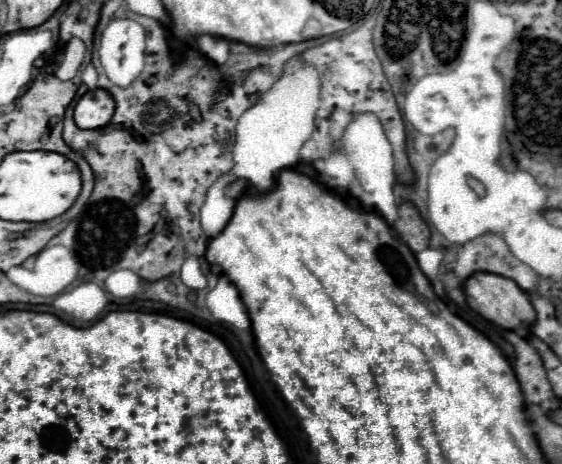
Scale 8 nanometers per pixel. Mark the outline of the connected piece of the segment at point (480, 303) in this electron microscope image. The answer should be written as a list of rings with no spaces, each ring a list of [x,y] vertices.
[[[474,273],[464,285],[464,293],[470,309],[474,309],[478,315],[482,315],[484,319],[488,319],[490,323],[502,329],[516,331],[516,329],[530,327],[530,323],[534,323],[534,307],[528,295],[512,279],[494,273]]]

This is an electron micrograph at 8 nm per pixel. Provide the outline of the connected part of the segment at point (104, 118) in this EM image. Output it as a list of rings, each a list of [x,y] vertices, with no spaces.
[[[106,89],[82,95],[74,107],[74,121],[80,129],[102,129],[114,115],[114,99]]]

